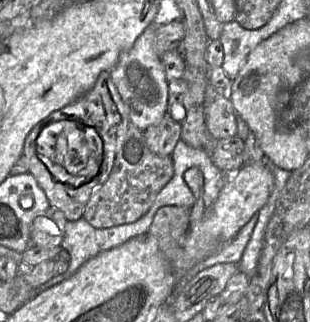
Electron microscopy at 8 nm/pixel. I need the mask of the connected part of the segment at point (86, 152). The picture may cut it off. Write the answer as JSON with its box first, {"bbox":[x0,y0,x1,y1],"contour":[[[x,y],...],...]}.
{"bbox":[36,120,103,186],"contour":[[[60,120],[49,122],[43,127],[36,139],[36,152],[58,181],[70,186],[79,186],[98,174],[103,145],[93,128],[69,120]]]}

